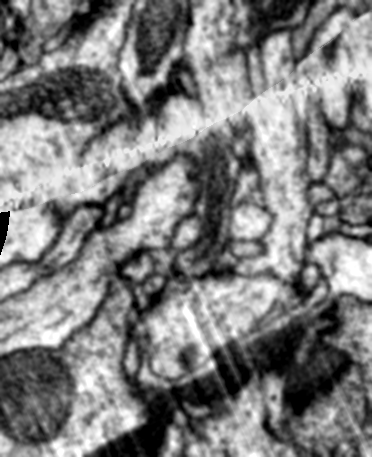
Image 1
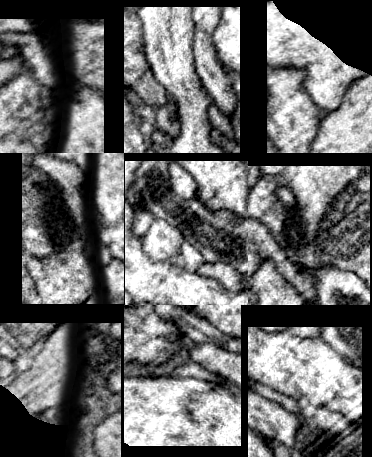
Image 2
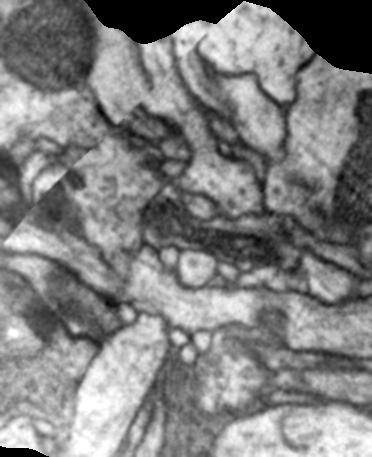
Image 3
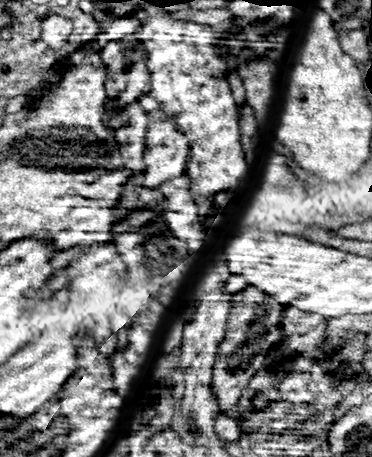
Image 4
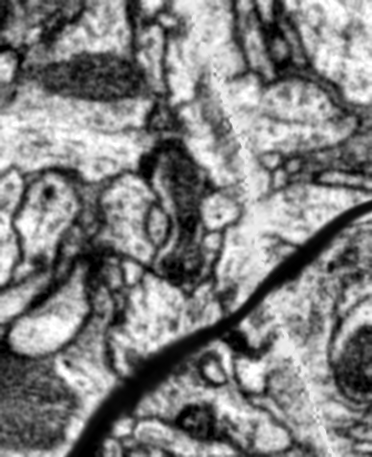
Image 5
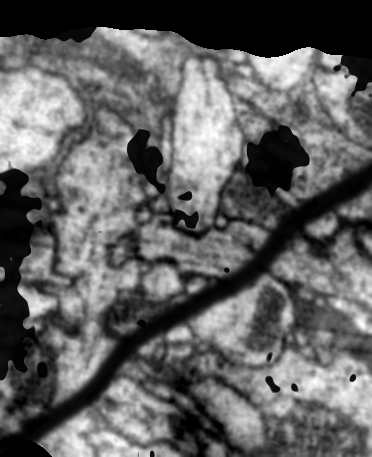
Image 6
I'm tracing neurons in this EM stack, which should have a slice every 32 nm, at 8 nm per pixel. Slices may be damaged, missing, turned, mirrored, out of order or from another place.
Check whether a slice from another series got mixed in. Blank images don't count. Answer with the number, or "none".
none

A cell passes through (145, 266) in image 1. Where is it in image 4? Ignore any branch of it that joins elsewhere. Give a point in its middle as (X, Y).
(98, 325)

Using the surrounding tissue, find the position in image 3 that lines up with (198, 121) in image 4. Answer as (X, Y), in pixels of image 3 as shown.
(354, 322)

